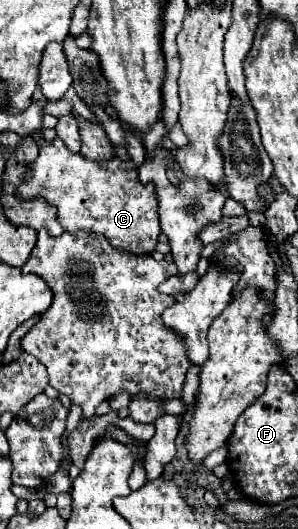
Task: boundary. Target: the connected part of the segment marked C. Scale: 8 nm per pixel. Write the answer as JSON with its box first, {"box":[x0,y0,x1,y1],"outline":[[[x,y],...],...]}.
{"box":[18,141,158,255],"outline":[[[40,141],[40,155],[32,165],[32,179],[18,187],[22,201],[44,197],[58,209],[58,221],[66,231],[92,231],[108,237],[114,249],[136,255],[152,255],[158,245],[158,197],[152,185],[142,185],[132,161],[90,161],[70,153],[62,141]]]}

